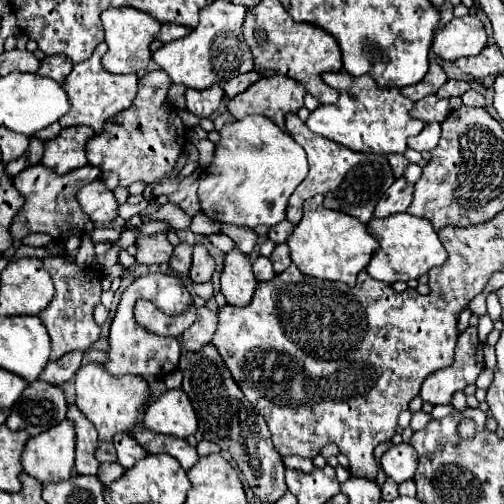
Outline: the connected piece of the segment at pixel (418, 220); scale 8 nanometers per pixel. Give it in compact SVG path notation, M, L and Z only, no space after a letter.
M396 213L388 215L384 219L372 219L368 225L368 233L380 243L380 247L374 251L366 271L370 277L384 281L384 283L396 283L396 281L410 281L418 279L420 275L428 273L432 267L444 265L448 259L446 249L442 247L432 223L422 217L414 217L410 213Z

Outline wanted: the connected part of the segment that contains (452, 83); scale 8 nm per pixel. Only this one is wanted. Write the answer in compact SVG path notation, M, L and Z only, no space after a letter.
M448 79L448 81L444 83L444 87L440 87L440 91L436 93L436 97L438 97L438 99L448 99L448 97L452 97L452 95L462 95L462 93L466 93L468 89L470 89L470 85L468 85L466 81Z

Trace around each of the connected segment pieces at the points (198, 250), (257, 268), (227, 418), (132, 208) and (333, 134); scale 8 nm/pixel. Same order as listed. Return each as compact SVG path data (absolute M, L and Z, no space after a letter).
M196 245L194 247L194 261L190 267L190 281L192 283L206 283L212 279L214 273L214 259L208 255L206 247Z
M258 257L258 259L254 261L254 277L256 277L258 281L268 281L268 279L274 277L274 269L272 269L270 259Z
M206 345L204 351L198 353L182 351L178 369L184 375L182 391L188 395L196 411L200 435L206 441L214 441L216 445L220 445L220 449L232 455L234 463L246 477L250 489L262 503L276 503L280 497L284 497L288 491L284 481L286 467L282 463L280 453L272 445L268 425L264 423L264 417L238 389L236 381L232 379L214 345Z
M144 198L138 205L130 205L130 203L124 203L118 207L118 217L120 219L130 219L132 215L140 214L148 205L148 201Z
M346 71L340 73L324 73L324 83L332 89L340 91L338 103L334 105L320 105L314 109L306 121L308 129L324 135L326 139L332 139L352 151L360 153L404 153L406 151L406 139L412 135L418 135L424 127L422 121L412 119L408 113L414 107L410 99L404 99L400 95L398 87L378 87L374 79L368 79L368 75L354 77Z

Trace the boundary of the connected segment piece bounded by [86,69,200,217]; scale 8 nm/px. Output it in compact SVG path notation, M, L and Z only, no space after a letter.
M162 69L150 71L140 77L138 81L138 95L136 101L128 111L122 111L114 119L104 125L100 135L88 139L86 157L90 165L100 167L100 171L114 171L120 177L120 185L128 187L134 181L144 181L146 185L153 184L153 195L159 197L164 193L168 195L170 203L178 205L184 213L194 217L200 213L200 203L196 197L198 177L168 177L170 169L174 167L178 155L184 149L186 131L176 109L166 101L166 93L170 87L168 73Z

